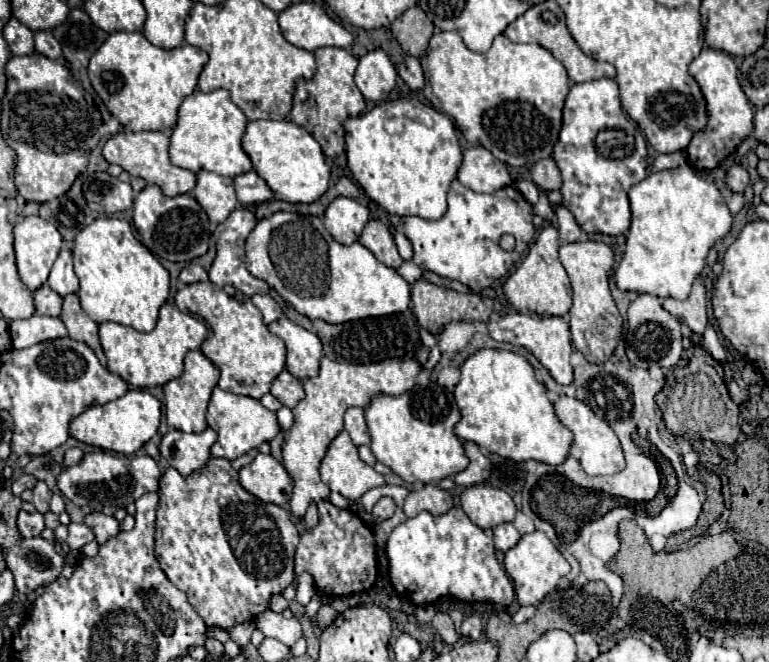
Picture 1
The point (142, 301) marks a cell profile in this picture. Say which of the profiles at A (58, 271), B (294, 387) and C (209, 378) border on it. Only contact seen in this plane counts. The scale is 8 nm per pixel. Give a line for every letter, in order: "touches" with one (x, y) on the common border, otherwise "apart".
A: touches (74, 270)
B: apart
C: apart

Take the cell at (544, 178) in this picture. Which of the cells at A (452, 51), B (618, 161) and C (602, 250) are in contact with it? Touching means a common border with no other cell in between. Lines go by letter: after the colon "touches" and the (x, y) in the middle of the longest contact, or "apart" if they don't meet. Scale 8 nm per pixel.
A: touches (540, 160)
B: touches (559, 171)
C: apart

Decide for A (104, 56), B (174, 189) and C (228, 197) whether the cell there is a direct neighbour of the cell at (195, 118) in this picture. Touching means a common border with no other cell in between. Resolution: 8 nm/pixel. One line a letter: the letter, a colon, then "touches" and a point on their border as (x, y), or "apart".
A: touches (179, 108)
B: touches (175, 164)
C: touches (215, 172)

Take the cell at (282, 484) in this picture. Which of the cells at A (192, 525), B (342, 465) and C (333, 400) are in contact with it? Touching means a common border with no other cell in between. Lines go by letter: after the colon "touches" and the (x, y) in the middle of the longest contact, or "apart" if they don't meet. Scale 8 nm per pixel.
A: touches (256, 496)
B: apart
C: touches (292, 482)

